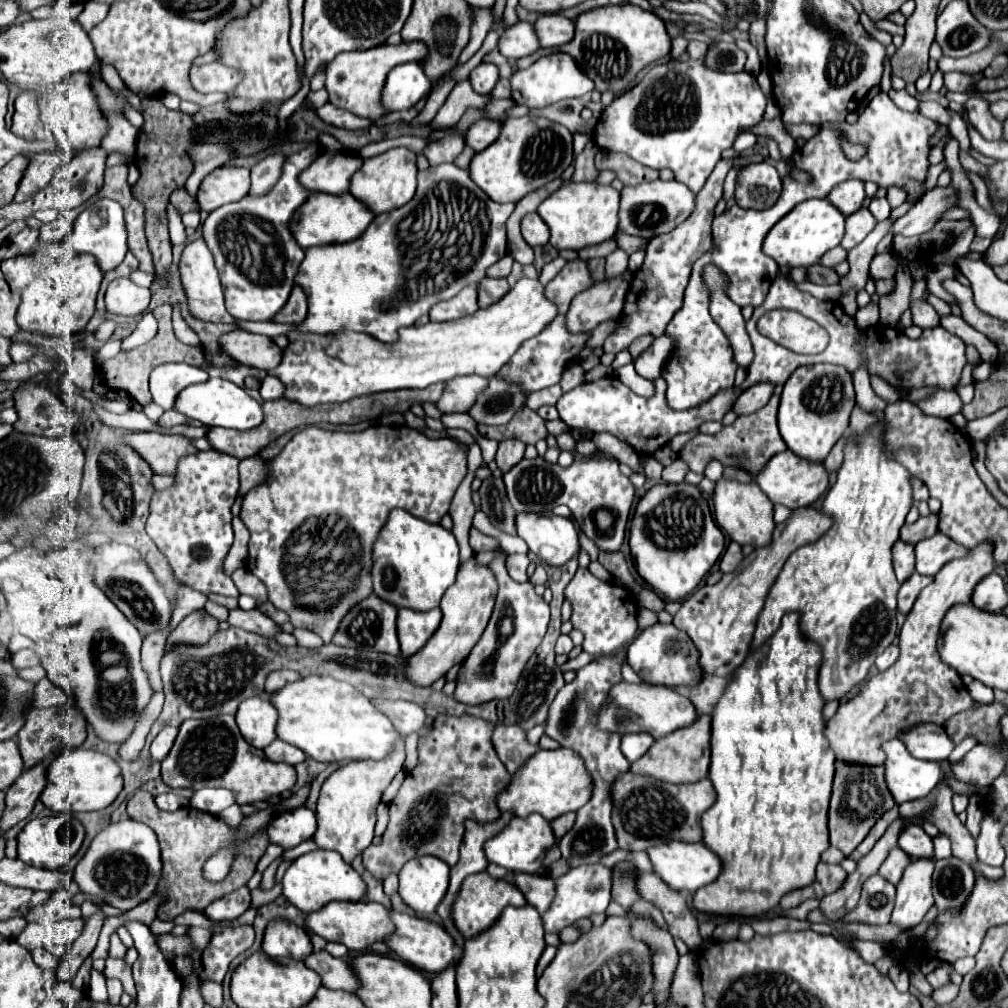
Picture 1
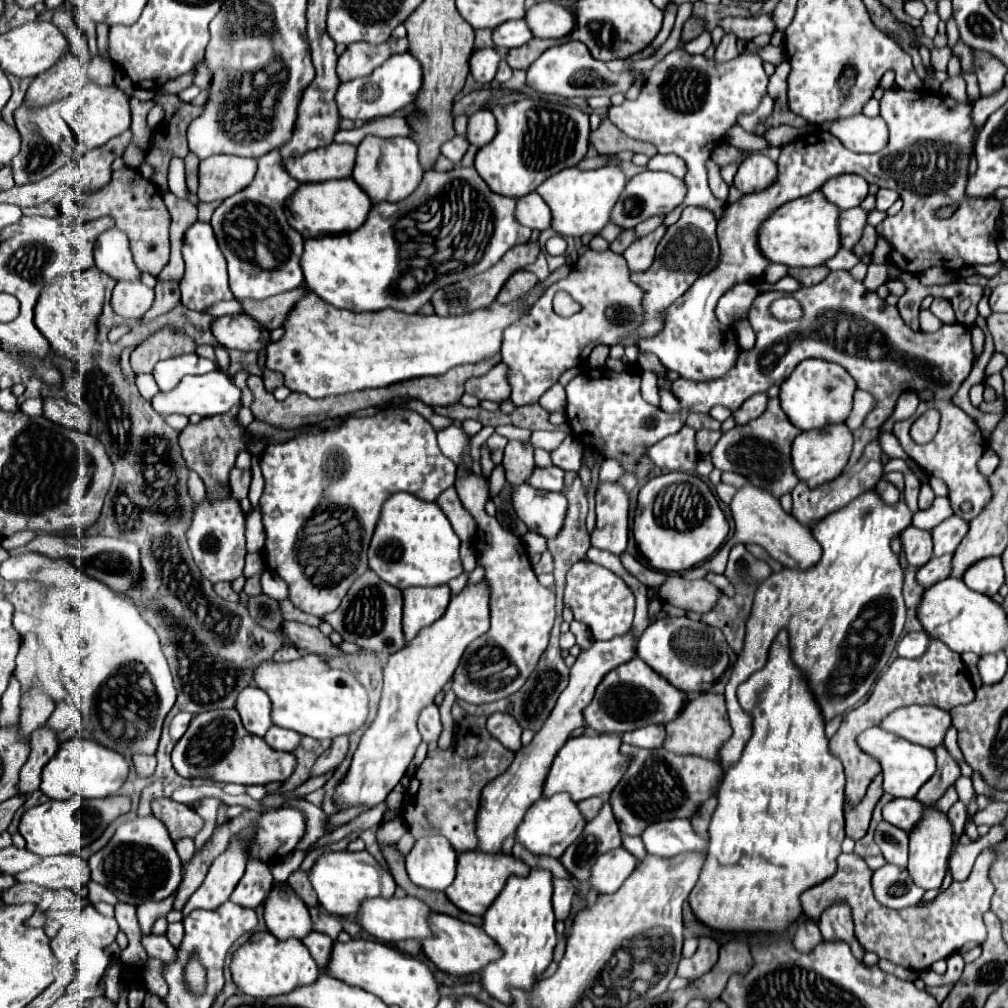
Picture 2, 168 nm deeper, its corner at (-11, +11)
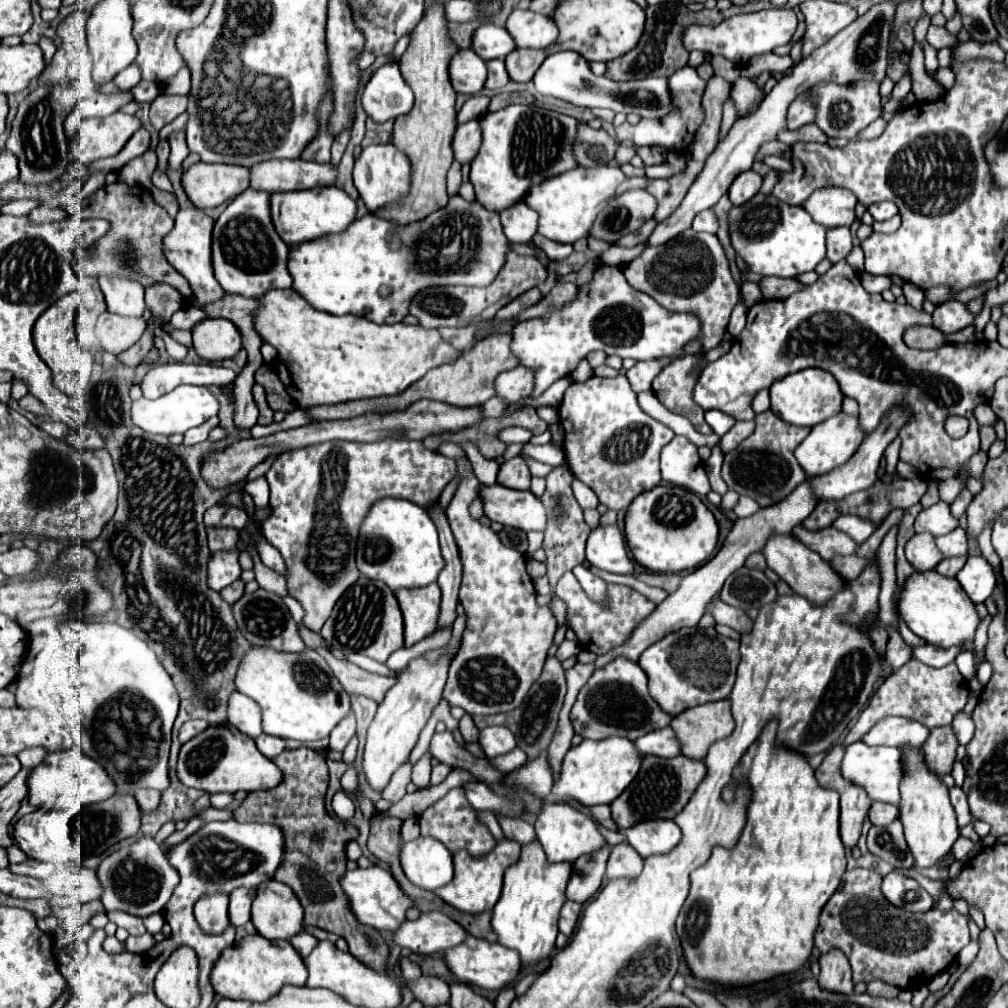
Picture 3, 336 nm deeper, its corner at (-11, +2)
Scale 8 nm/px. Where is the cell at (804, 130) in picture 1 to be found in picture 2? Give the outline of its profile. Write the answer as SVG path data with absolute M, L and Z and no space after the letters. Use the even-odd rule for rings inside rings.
M855 114L849 118L829 120L821 124L821 130L835 134L841 144L853 152L879 152L887 146L887 124L881 116L867 118L863 114Z

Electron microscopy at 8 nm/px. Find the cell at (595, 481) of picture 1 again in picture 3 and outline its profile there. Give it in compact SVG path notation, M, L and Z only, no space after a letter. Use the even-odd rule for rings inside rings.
M617 525L595 527L587 539L587 563L609 571L627 575L635 571L633 561L627 557L627 547Z

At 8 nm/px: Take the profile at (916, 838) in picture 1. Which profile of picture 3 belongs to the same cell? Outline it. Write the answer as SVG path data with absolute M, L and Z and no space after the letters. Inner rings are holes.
M873 801L871 807L869 807L867 817L869 817L869 821L871 821L873 825L881 825L881 827L883 827L883 825L891 823L891 819L895 819L897 813L899 813L899 809L897 809L895 805L891 805L891 803L881 803L881 801Z

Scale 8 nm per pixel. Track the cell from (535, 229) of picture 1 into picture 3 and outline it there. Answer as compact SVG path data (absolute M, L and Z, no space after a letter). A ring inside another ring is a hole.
M523 201L503 209L499 217L501 217L503 233L511 243L529 243L537 233L539 215L531 211Z

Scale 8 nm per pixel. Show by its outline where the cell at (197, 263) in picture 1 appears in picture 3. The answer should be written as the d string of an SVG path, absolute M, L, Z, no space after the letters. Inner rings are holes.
M187 207L177 213L175 227L163 237L165 259L191 283L193 295L195 295L197 303L201 303L201 305L213 303L215 299L221 299L225 293L219 287L219 283L215 281L213 271L211 271L211 229L213 229L213 219L209 215L205 215L205 211Z

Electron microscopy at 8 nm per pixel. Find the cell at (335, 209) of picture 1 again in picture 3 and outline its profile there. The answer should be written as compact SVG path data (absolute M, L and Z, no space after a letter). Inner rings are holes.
M315 187L315 189L303 189L303 191L287 191L287 193L273 193L271 195L271 219L275 225L275 231L283 241L293 247L303 241L317 239L321 235L339 233L347 229L347 225L355 219L357 203L339 187Z

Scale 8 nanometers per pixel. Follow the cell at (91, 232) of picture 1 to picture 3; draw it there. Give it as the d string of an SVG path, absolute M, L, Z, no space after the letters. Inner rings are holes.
M99 277L101 291L105 295L107 311L125 317L141 317L145 311L143 287L119 277Z

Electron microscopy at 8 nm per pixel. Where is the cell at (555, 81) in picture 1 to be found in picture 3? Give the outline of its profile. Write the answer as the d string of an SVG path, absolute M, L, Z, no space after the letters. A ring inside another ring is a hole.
M557 51L549 55L543 65L537 69L533 83L541 95L557 97L569 101L577 107L603 107L615 113L635 113L645 119L661 119L675 111L675 103L671 99L667 79L643 79L643 81L627 81L615 83L605 77L597 77L591 73L589 63L575 51Z

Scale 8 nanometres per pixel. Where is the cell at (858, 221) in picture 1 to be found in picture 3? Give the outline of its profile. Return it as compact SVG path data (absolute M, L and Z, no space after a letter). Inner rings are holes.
M835 227L827 231L827 257L831 263L837 263L849 255L853 247L853 235L849 227Z

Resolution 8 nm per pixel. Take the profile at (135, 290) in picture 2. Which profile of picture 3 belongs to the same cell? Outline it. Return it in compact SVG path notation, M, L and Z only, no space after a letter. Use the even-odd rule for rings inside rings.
M107 311L97 319L95 325L95 335L101 343L101 349L113 355L129 349L135 341L139 341L143 331L145 319L127 319L121 315L111 315Z

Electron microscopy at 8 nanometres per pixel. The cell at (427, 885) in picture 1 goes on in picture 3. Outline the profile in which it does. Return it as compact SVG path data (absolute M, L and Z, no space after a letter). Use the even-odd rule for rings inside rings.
M417 837L403 843L399 861L409 881L427 891L447 885L453 877L453 857L435 837Z

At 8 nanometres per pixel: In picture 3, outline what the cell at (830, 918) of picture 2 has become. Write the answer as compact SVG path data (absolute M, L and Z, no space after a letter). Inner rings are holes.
M831 949L831 953L821 955L819 959L821 975L819 975L819 987L833 993L849 995L853 993L851 983L851 967L847 963L847 957L841 951Z

